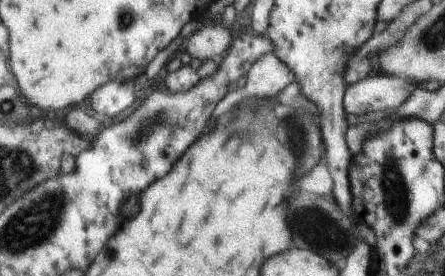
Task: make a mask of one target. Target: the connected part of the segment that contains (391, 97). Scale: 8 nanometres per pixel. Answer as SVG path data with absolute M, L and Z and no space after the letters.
M371 75L345 89L343 109L349 115L365 115L375 111L389 113L407 99L414 87L412 83L397 77Z

